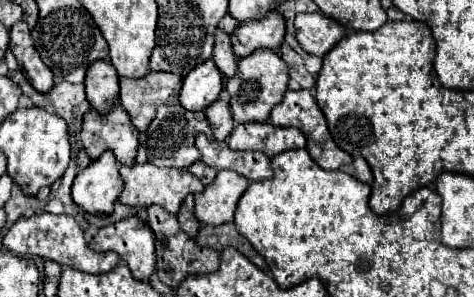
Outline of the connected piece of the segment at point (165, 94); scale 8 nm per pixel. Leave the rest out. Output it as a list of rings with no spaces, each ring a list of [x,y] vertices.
[[[150,71],[140,79],[120,77],[120,103],[128,111],[134,127],[146,131],[158,105],[178,103],[182,77],[174,73]]]

